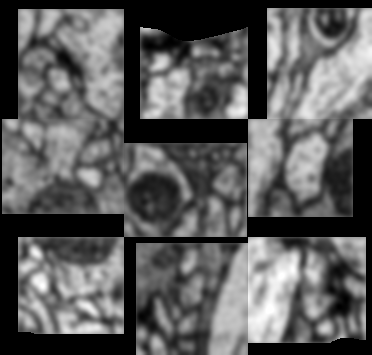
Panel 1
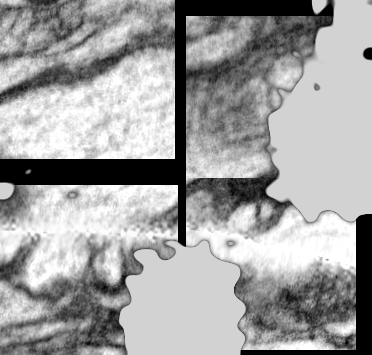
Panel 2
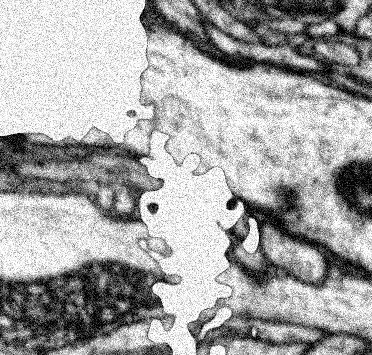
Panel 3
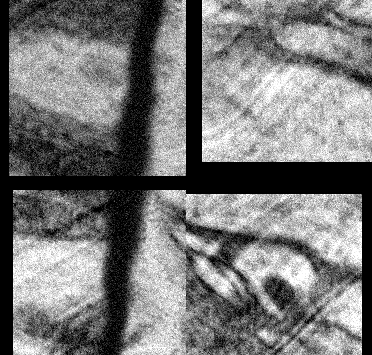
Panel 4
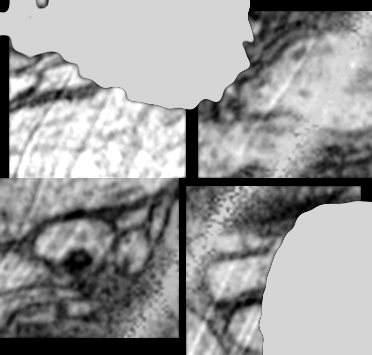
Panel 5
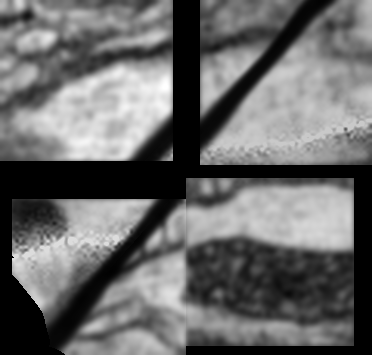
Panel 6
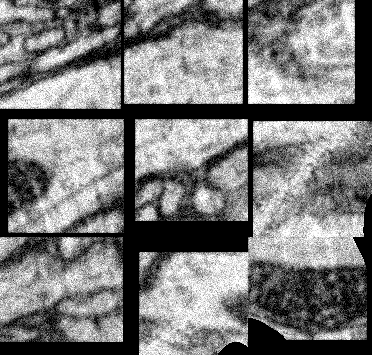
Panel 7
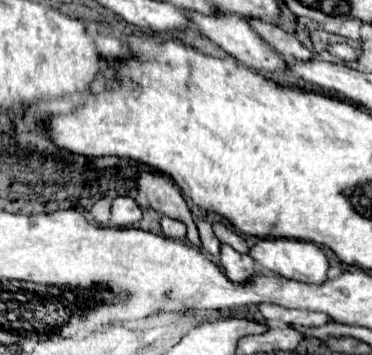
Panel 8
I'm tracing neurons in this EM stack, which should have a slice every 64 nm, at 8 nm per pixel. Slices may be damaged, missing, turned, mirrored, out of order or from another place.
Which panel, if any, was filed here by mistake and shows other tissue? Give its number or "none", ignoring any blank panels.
1

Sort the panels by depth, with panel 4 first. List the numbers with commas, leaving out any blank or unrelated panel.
4, 5, 2, 8, 7, 3, 6

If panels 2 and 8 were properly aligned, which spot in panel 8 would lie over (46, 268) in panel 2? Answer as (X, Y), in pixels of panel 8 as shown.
(305, 265)

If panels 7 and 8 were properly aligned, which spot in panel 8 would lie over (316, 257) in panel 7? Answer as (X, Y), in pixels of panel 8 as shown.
(36, 268)

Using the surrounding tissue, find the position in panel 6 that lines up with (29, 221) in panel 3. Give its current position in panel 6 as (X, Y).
(310, 206)

